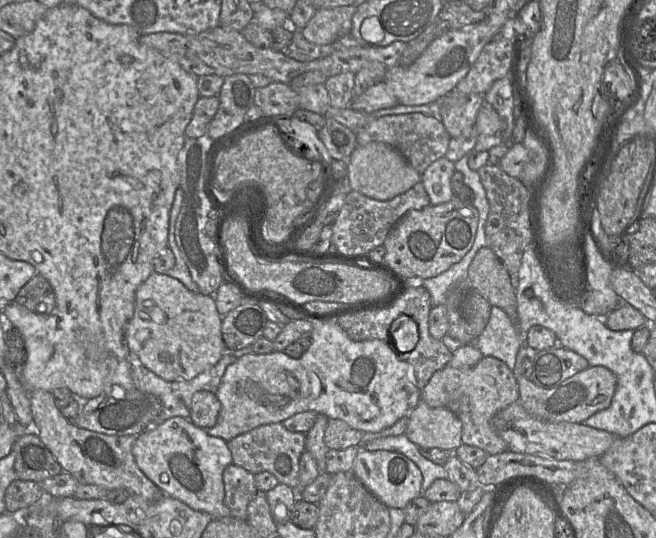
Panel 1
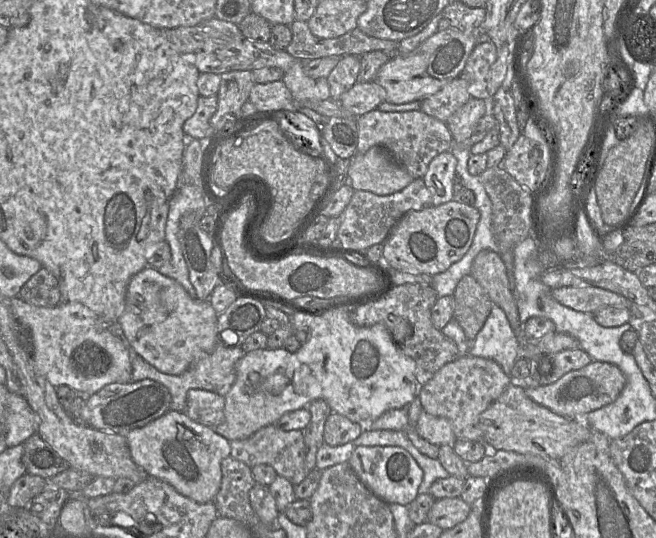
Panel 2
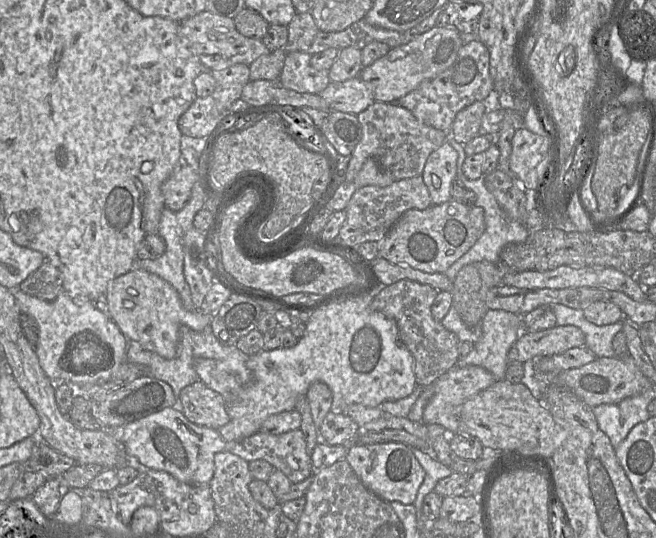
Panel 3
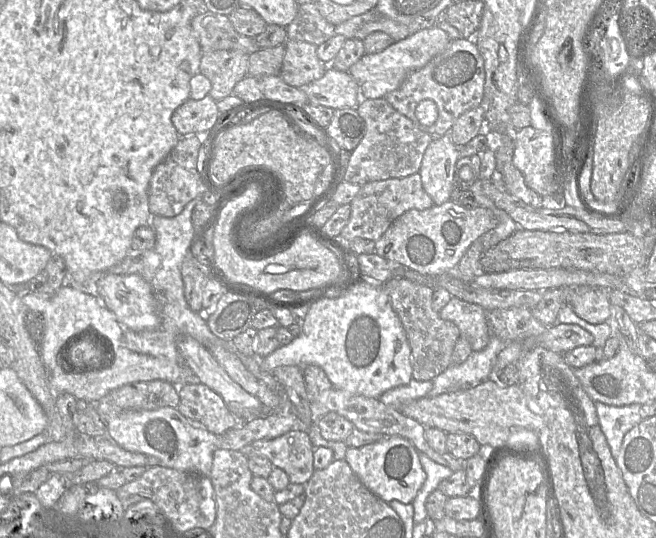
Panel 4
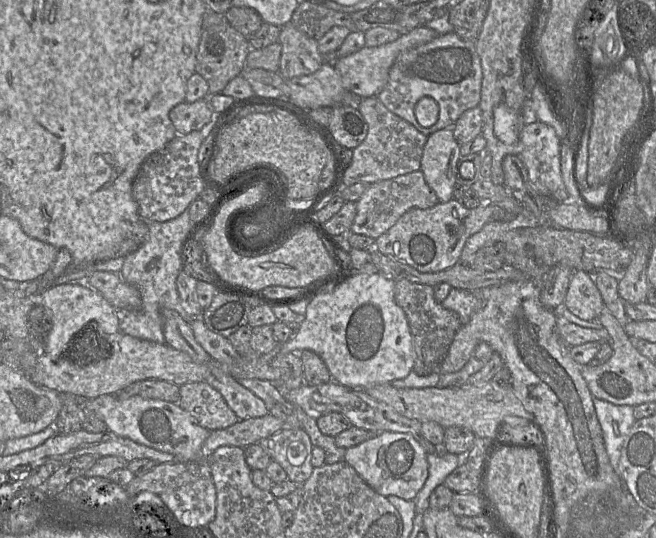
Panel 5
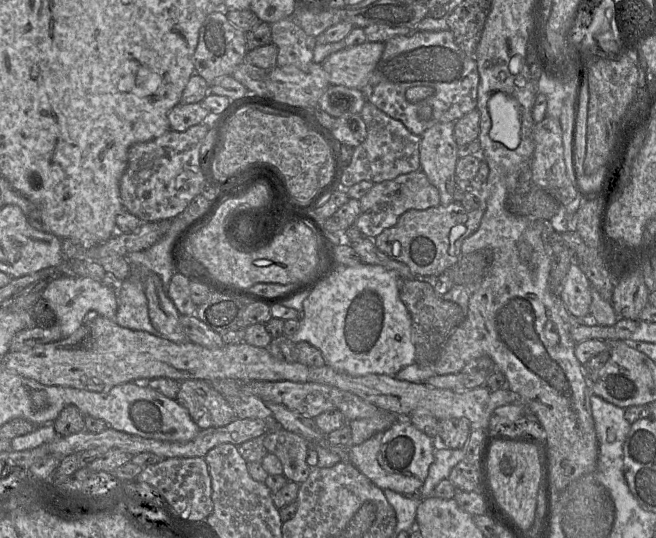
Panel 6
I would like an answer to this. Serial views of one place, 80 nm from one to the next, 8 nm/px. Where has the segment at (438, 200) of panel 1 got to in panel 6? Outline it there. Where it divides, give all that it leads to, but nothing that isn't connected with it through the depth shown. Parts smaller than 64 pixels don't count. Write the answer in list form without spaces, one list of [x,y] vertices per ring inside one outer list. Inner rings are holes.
[[[437,123],[420,136],[420,169],[440,194],[440,205],[454,202],[458,145],[454,139],[454,123]]]

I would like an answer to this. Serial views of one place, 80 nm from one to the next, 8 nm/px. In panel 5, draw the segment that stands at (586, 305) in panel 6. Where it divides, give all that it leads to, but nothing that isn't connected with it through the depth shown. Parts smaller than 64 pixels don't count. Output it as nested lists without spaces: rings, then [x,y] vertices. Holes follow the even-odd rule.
[[[574,270],[563,305],[571,313],[586,321],[598,318],[605,307],[594,280],[584,270]]]

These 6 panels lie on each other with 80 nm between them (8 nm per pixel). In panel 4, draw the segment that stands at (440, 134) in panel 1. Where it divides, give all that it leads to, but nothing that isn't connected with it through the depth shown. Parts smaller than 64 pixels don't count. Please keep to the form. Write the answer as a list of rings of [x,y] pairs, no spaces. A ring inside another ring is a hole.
[[[385,98],[362,99],[356,109],[365,123],[365,134],[351,152],[344,181],[364,185],[419,172],[424,152],[434,137],[415,127],[409,118],[395,110]]]

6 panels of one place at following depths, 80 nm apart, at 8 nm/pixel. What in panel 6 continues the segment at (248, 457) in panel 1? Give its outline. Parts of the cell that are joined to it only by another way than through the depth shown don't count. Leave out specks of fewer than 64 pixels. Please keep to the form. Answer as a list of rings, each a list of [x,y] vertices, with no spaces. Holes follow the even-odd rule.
[[[284,428],[271,429],[264,436],[264,446],[281,461],[283,475],[288,481],[301,484],[310,475],[311,467],[307,464],[310,444],[299,434]]]

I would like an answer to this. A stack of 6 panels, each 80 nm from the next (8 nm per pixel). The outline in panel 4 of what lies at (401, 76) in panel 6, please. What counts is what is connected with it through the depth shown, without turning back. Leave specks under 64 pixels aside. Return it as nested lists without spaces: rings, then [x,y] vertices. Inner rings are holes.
[[[473,38],[451,40],[448,46],[433,57],[425,66],[413,71],[394,91],[384,96],[399,113],[409,118],[421,131],[433,137],[449,134],[459,116],[480,106],[484,96],[484,60]],[[422,100],[432,100],[438,109],[438,118],[431,126],[419,123],[415,109]]]

